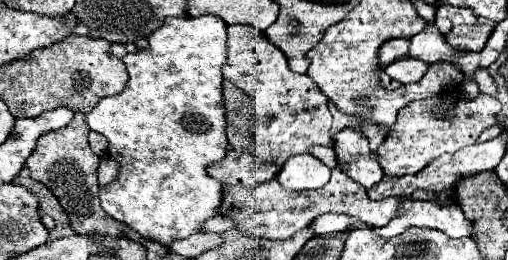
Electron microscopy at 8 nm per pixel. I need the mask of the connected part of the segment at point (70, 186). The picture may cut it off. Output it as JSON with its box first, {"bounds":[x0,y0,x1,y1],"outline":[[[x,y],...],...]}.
{"bounds":[27,112,121,236],"outline":[[[81,112],[75,114],[73,122],[67,124],[63,130],[55,130],[55,132],[47,132],[39,138],[37,148],[33,150],[33,154],[27,158],[27,168],[31,170],[31,178],[37,182],[43,182],[61,202],[63,210],[67,212],[71,226],[77,234],[101,234],[101,236],[121,236],[121,222],[115,222],[109,214],[103,212],[103,208],[99,206],[99,186],[97,186],[97,166],[99,166],[99,156],[95,156],[89,148],[87,142],[87,132],[89,126],[85,122],[85,116]]]}

